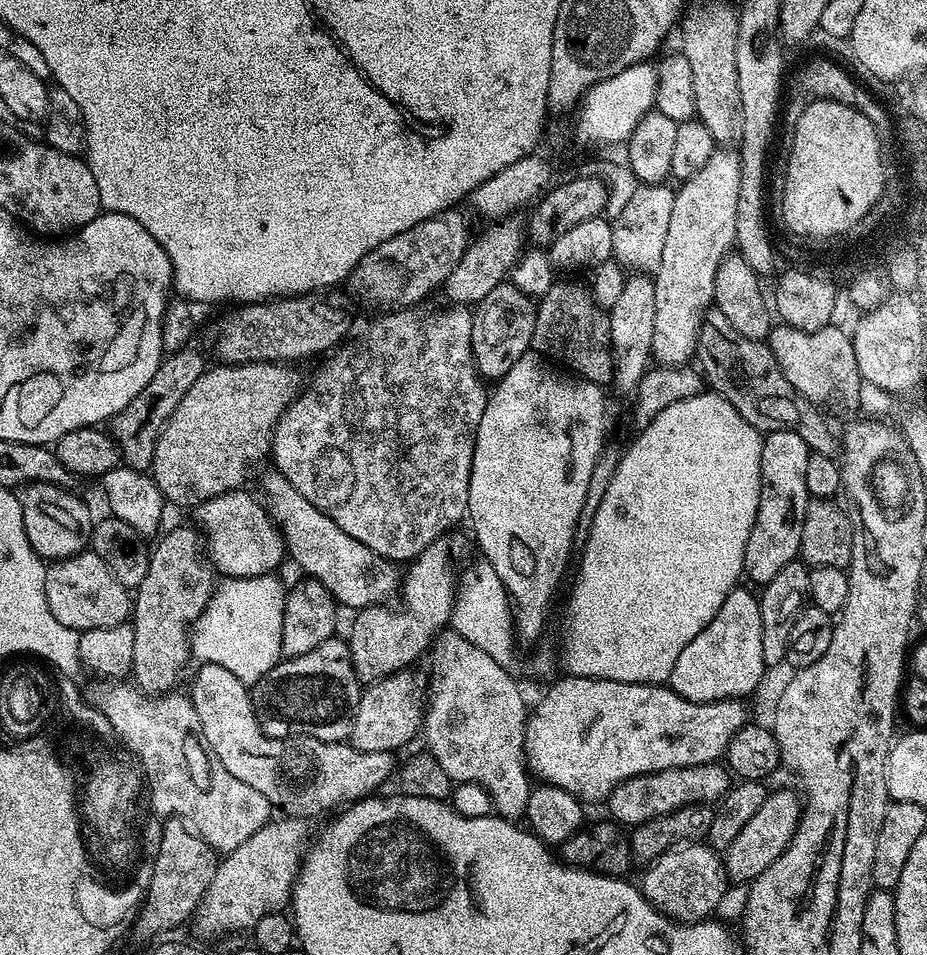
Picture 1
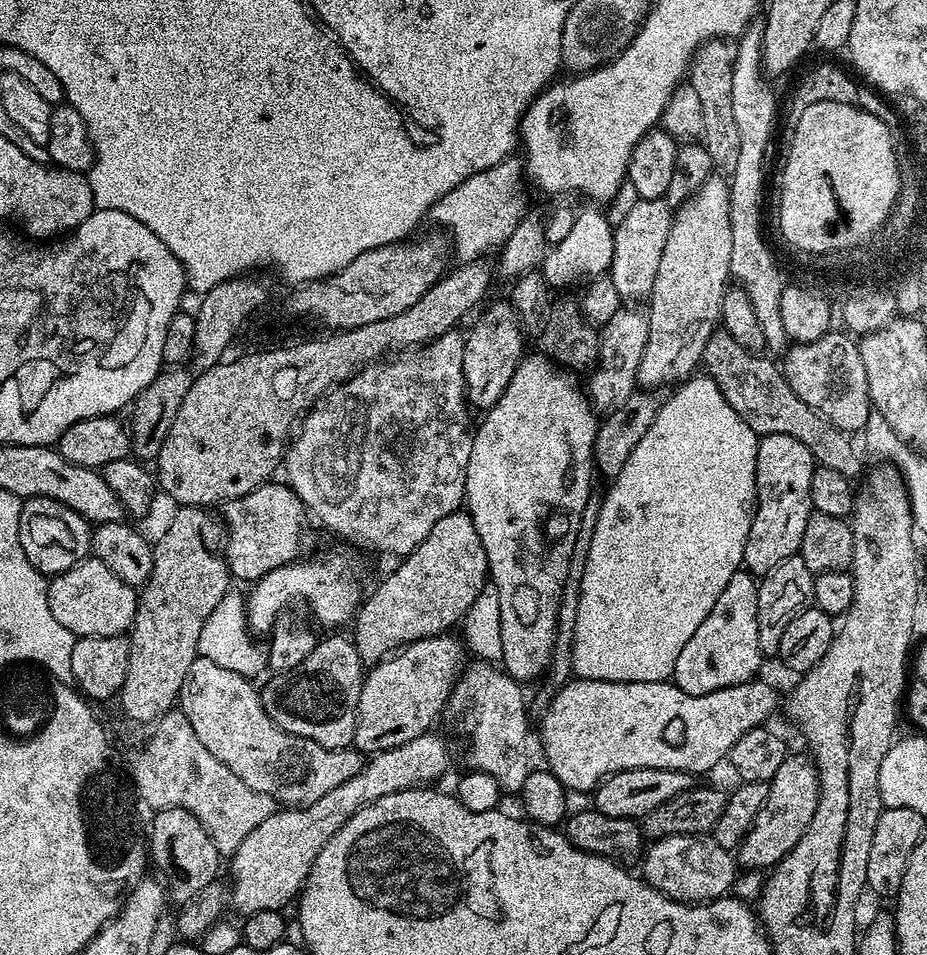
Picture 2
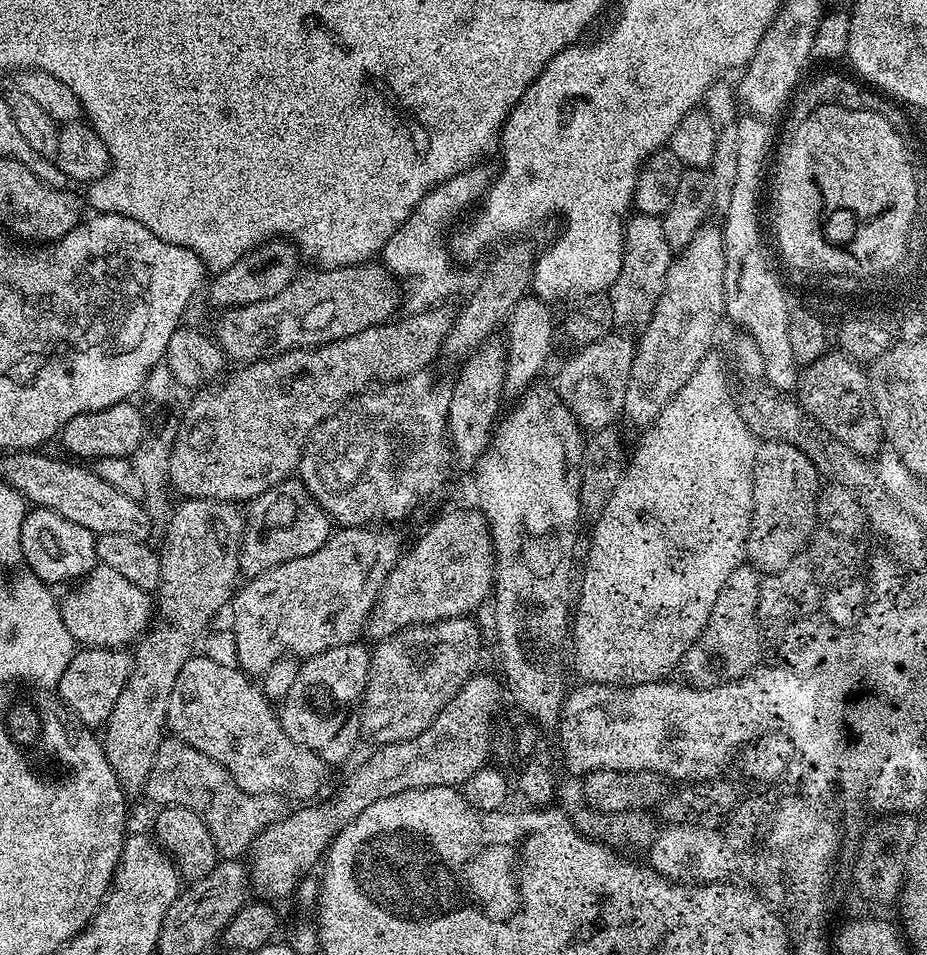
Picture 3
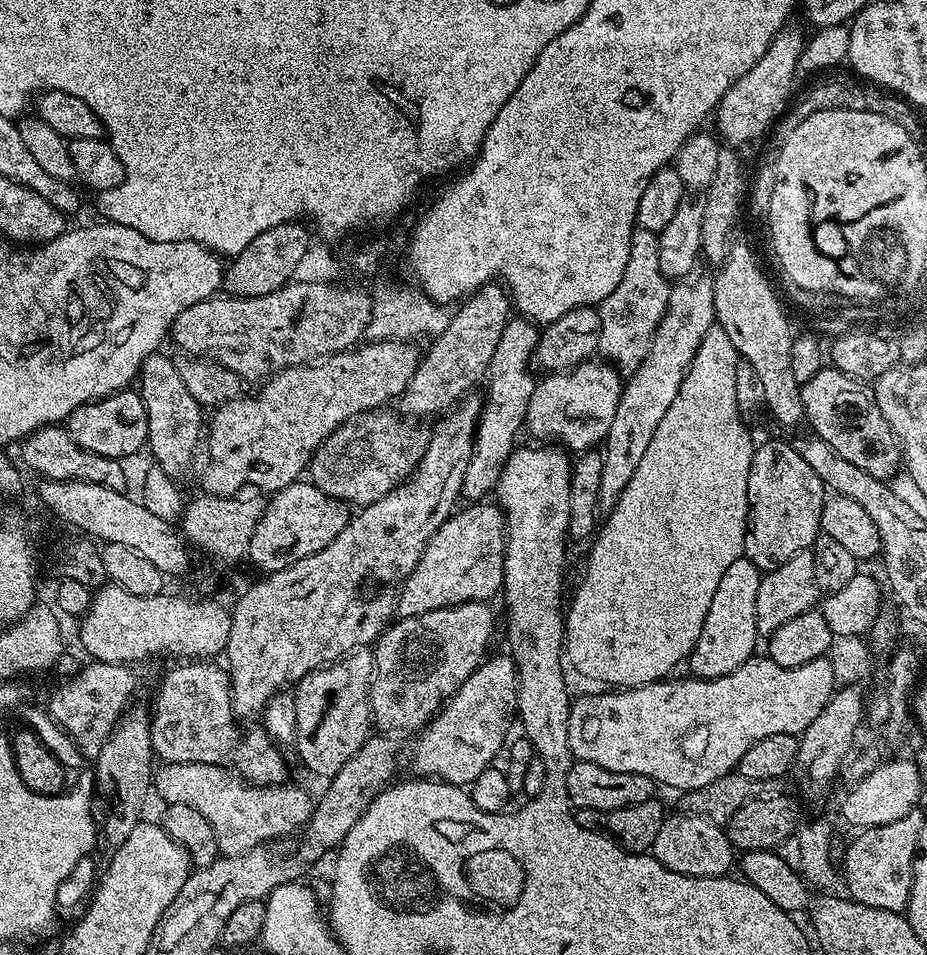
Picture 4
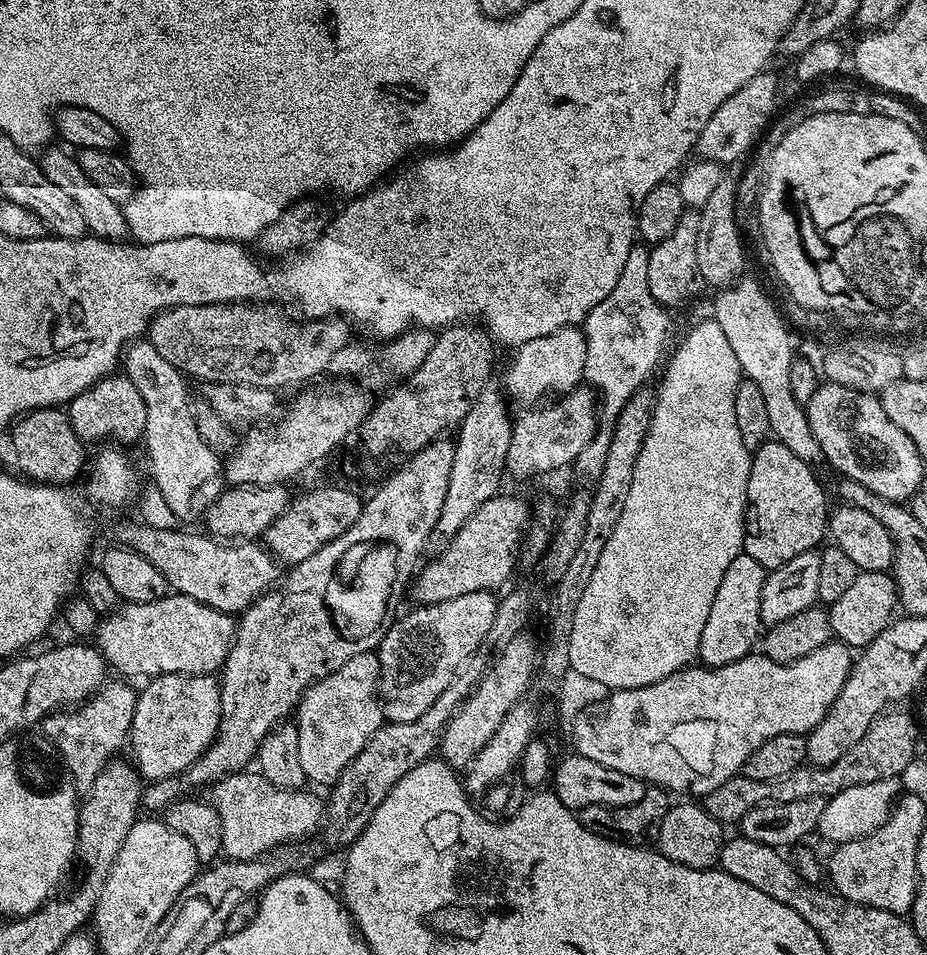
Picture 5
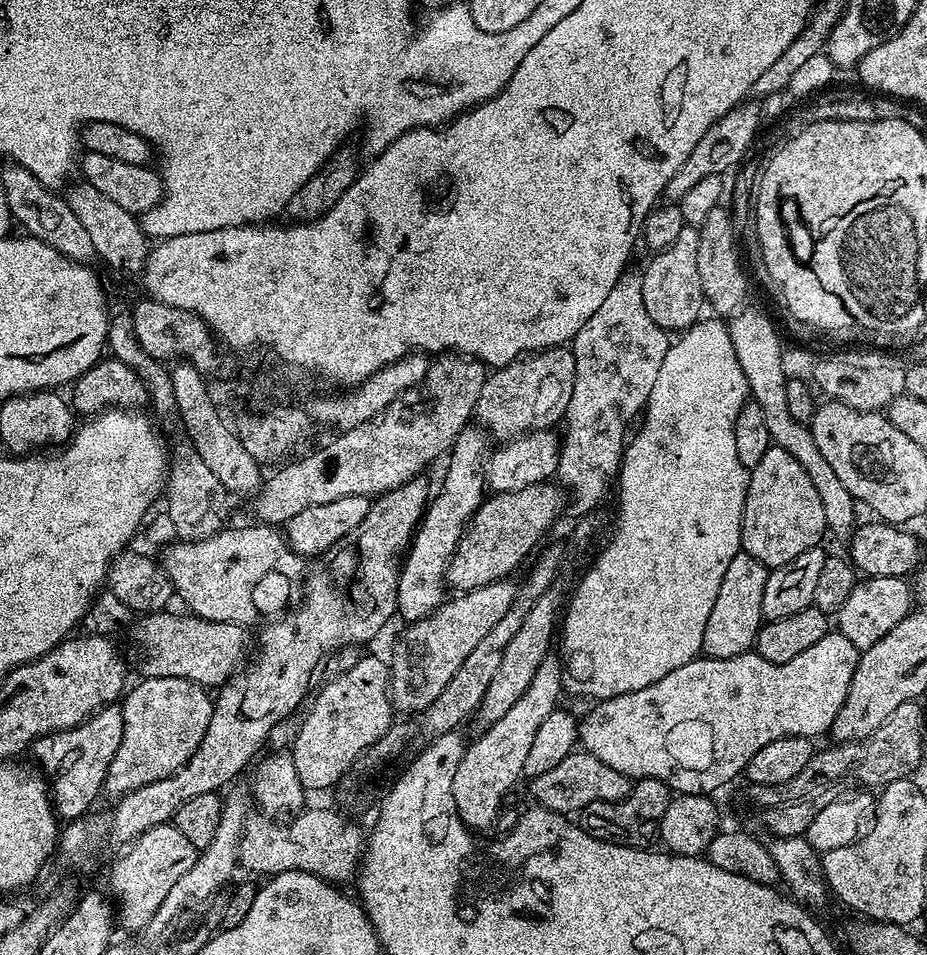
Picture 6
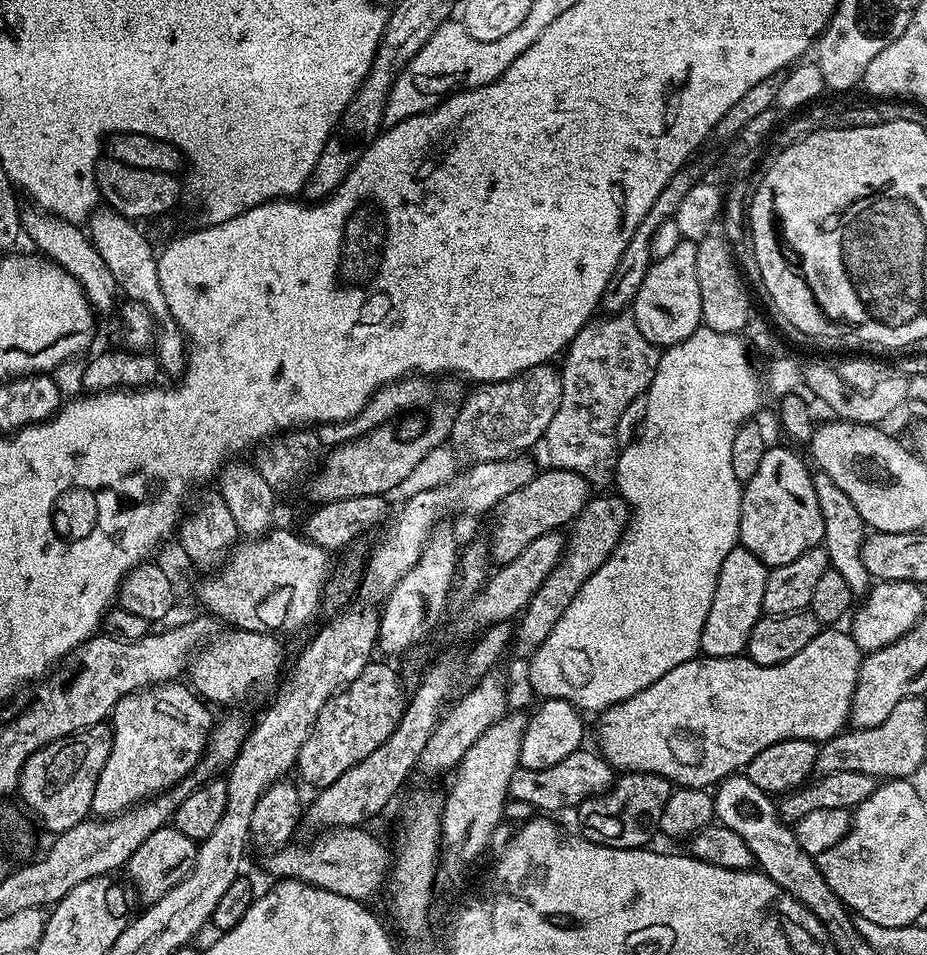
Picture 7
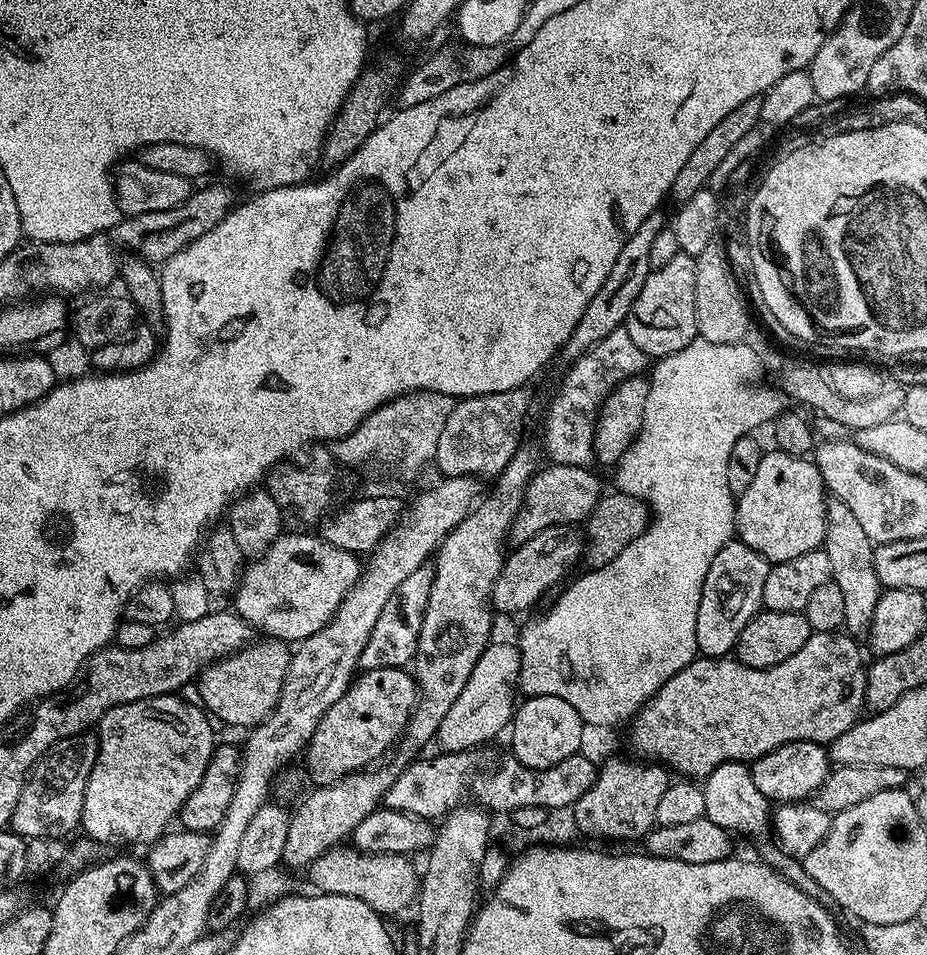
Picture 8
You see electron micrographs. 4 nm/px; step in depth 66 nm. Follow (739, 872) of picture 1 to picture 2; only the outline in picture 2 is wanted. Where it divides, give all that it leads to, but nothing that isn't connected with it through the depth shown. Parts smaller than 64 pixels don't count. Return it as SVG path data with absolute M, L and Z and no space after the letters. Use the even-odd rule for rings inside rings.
M793 751L778 766L778 774L769 780L768 793L761 802L758 814L738 849L738 864L741 869L771 870L779 864L806 834L814 810L818 810L820 797L820 775L811 755ZM804 754L804 756L803 756ZM740 855L740 856L739 856Z

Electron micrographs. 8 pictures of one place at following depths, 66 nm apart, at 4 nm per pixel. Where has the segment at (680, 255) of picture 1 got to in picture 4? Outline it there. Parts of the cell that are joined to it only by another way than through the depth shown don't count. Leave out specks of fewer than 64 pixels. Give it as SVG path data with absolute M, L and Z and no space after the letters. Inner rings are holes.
M698 276L684 278L671 285L669 302L657 324L649 352L623 385L618 410L614 410L614 422L610 422L608 436L602 441L604 465L597 513L612 512L618 498L622 498L622 490L626 490L630 478L634 478L634 470L638 470L638 462L642 462L642 454L646 454L646 446L650 446L650 438L654 438L658 422L662 422L670 402L674 402L690 362L694 354L698 354L702 338L716 324L713 281L709 277L707 280Z

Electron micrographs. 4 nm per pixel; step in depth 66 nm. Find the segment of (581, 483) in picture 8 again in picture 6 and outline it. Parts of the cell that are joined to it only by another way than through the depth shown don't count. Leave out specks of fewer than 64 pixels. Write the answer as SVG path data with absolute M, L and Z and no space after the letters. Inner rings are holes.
M556 482L489 495L473 514L470 527L457 544L456 552L447 566L447 583L452 583L457 588L455 591L461 594L488 583L509 579L511 572L528 555L531 557L537 551L536 543L547 534L548 527L565 515L565 505L565 489Z

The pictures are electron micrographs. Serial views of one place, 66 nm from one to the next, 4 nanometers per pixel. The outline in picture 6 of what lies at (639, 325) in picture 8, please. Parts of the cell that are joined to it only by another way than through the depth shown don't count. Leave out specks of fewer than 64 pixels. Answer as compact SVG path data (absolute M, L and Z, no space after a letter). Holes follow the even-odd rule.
M685 226L682 234L678 234L678 238L674 238L666 250L655 253L652 261L642 269L642 299L646 312L658 327L672 334L691 328L701 319L703 312L700 311L706 308L702 282L698 279L699 237L700 233L695 227Z

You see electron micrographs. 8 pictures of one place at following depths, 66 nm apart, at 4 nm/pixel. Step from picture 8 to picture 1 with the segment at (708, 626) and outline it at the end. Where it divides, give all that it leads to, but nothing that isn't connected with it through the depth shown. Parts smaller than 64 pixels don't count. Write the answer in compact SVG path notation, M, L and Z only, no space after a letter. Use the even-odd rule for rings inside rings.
M737 586L732 589L730 594L726 594L726 602L714 614L714 618L678 654L678 662L674 662L670 687L682 698L697 704L698 702L714 702L715 700L736 700L748 698L748 695L760 684L760 679L764 676L766 665L762 658L762 610L757 593L747 592L744 586Z

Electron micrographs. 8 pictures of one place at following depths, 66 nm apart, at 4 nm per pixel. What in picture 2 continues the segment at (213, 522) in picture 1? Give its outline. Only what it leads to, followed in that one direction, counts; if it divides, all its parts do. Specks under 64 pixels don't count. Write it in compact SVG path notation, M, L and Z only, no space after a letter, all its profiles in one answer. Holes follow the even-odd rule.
M269 482L250 490L250 494L242 494L233 500L226 500L222 505L223 523L226 525L226 559L228 570L233 577L247 582L262 579L270 570L278 570L282 566L293 563L301 555L300 547L304 544L304 527L310 521L310 513L298 498L298 494L287 483Z

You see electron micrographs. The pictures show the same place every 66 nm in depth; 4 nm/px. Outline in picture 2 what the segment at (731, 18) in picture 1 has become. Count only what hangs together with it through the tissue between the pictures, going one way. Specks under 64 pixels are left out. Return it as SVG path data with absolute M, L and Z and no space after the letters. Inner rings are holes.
M709 42L700 46L692 57L690 65L690 83L698 94L699 101L702 102L702 115L705 122L702 143L710 154L713 165L724 174L731 174L738 166L738 142L740 141L738 122L734 122L733 59L734 48L731 43Z

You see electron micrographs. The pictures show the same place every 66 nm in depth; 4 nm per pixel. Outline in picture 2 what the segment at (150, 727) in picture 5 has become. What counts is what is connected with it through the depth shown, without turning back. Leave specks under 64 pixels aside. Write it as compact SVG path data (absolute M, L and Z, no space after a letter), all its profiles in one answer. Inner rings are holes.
M197 655L196 661L186 670L186 678L182 682L182 690L178 701L178 710L194 728L198 742L222 762L230 774L238 774L250 790L261 792L269 796L277 805L290 808L305 808L308 804L318 802L318 798L326 798L330 790L342 786L342 782L350 782L354 774L358 774L364 767L366 760L356 748L327 748L310 738L302 738L282 730L266 714L260 701L260 694L255 684L249 677L234 674L234 670L226 670L226 666L218 666L218 662L210 662L210 658Z

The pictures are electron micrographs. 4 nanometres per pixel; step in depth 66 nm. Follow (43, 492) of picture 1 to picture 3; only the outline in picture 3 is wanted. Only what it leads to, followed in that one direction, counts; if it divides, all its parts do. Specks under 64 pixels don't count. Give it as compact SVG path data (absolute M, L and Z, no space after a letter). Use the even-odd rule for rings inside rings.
M33 507L24 513L20 555L28 571L34 573L43 584L57 586L67 580L79 582L98 563L96 538L96 533L86 530L86 526L78 526L78 522L70 522L70 518L54 514L54 510Z

